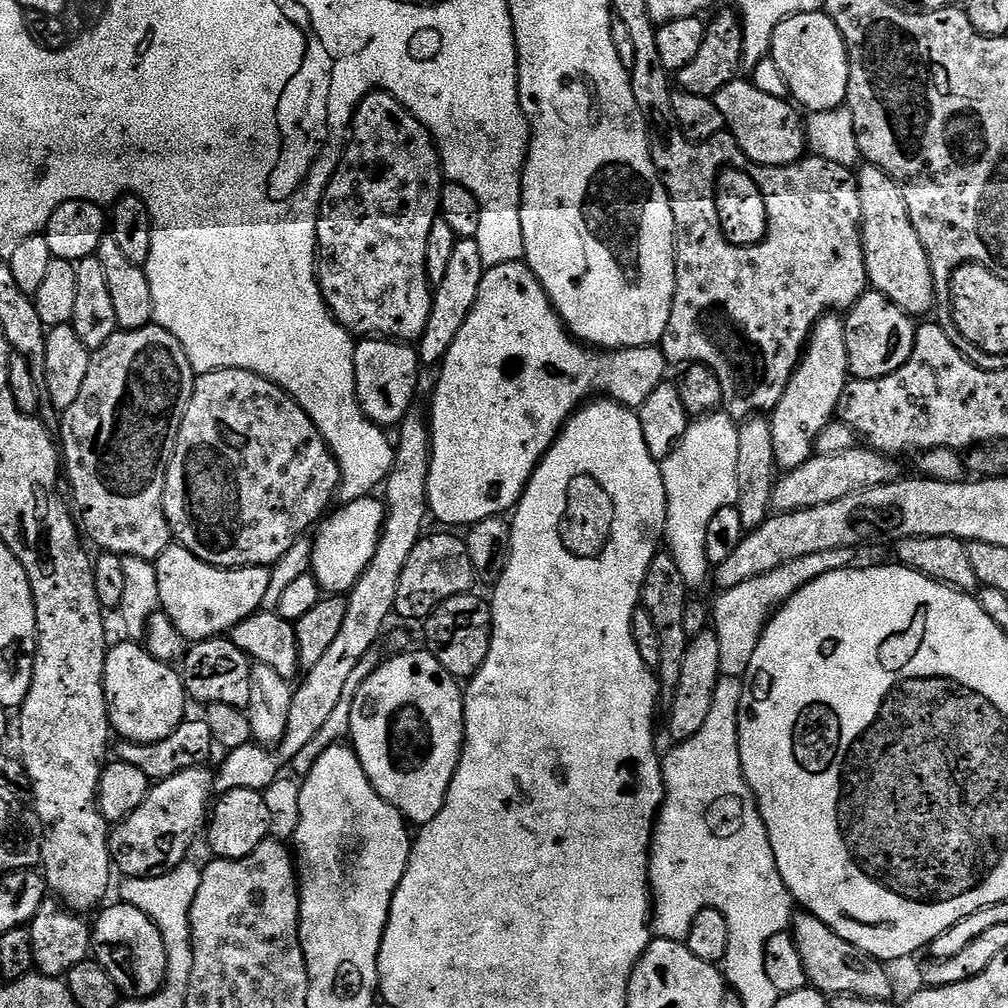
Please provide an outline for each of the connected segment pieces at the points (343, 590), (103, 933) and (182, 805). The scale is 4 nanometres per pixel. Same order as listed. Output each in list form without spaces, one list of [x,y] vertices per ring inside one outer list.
[[[375,495],[363,496],[354,502],[337,507],[337,512],[325,515],[315,529],[312,543],[311,575],[328,594],[347,594],[358,582],[360,575],[370,566],[370,558],[378,550],[380,529],[384,527],[386,505]]]
[[[127,902],[105,907],[92,930],[94,958],[114,978],[118,990],[125,997],[145,1000],[164,987],[170,976],[170,944],[161,925],[153,922],[142,910]]]
[[[207,767],[182,770],[170,778],[153,783],[148,797],[127,818],[115,825],[110,836],[112,862],[121,877],[160,876],[189,859],[188,851],[196,835],[205,831],[214,800],[214,776]]]

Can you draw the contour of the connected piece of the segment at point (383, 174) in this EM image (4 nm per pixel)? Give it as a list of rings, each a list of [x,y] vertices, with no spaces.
[[[379,90],[369,92],[361,98],[356,105],[356,111],[352,114],[352,126],[350,139],[340,158],[340,164],[335,174],[324,191],[324,197],[320,203],[320,213],[316,223],[316,247],[318,249],[318,275],[320,289],[324,300],[328,303],[328,309],[332,311],[333,318],[341,324],[345,330],[356,338],[380,337],[401,342],[419,341],[420,335],[426,330],[426,322],[430,322],[432,313],[432,297],[434,285],[428,281],[426,274],[426,242],[430,239],[430,226],[438,219],[440,210],[440,190],[442,187],[442,169],[440,166],[440,154],[436,151],[436,144],[422,122],[414,118],[402,107],[388,92]]]

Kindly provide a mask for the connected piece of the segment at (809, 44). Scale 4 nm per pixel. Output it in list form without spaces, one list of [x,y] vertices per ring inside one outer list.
[[[803,12],[787,16],[777,24],[772,35],[770,59],[778,62],[778,70],[782,70],[782,78],[786,78],[788,96],[801,109],[832,112],[847,101],[848,51],[838,26],[834,26],[827,12]]]

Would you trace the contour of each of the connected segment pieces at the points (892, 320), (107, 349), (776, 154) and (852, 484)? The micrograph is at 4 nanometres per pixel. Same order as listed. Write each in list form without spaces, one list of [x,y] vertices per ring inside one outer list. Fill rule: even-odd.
[[[875,290],[865,292],[853,308],[847,309],[844,316],[849,373],[857,380],[886,378],[886,374],[894,374],[894,370],[906,366],[912,357],[916,345],[916,329],[913,317],[890,302],[890,298]]]
[[[149,326],[129,332],[118,330],[106,346],[92,352],[90,370],[86,370],[86,382],[82,382],[78,402],[63,409],[58,440],[62,445],[66,484],[68,480],[72,487],[75,507],[81,508],[78,520],[83,535],[87,539],[89,536],[97,544],[97,549],[113,552],[116,556],[133,556],[154,562],[173,543],[174,537],[164,513],[166,474],[196,377],[182,342],[164,328]]]
[[[737,78],[730,81],[714,97],[718,110],[722,110],[722,118],[727,131],[736,139],[736,145],[744,151],[746,159],[755,164],[764,164],[766,167],[780,167],[787,164],[796,164],[806,155],[806,124],[800,121],[801,113],[787,99],[779,100],[770,94],[762,94],[758,86],[752,84],[751,79]]]
[[[867,446],[842,450],[842,454],[813,454],[806,462],[802,462],[802,466],[792,472],[784,472],[777,479],[772,491],[773,509],[782,513],[826,506],[830,502],[838,502],[838,498],[846,498],[846,494],[858,494],[874,486],[892,484],[901,479],[900,462],[882,452],[874,452]]]

